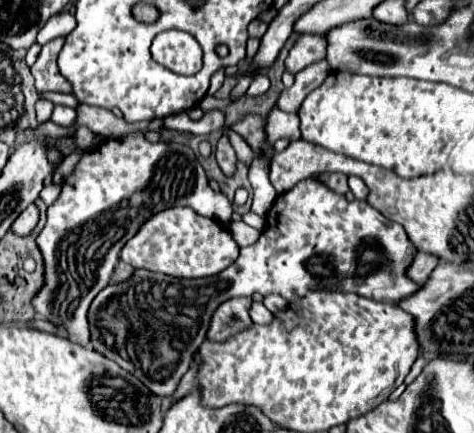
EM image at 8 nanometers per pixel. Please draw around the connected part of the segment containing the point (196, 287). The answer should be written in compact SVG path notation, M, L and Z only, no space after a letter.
M305 178L301 180L297 186L293 186L289 192L281 194L277 198L277 202L273 204L273 210L269 210L267 214L267 228L263 230L263 234L259 236L259 240L253 244L253 246L247 246L247 248L241 248L241 254L237 258L237 262L229 268L225 268L221 274L217 276L209 276L209 278L197 278L197 280L185 280L185 278L173 278L173 276L165 276L165 274L155 274L155 272L149 272L149 270L135 270L133 276L129 280L119 282L119 284L109 284L105 286L93 300L91 304L91 314L89 314L89 322L93 324L91 326L91 344L93 348L99 352L99 354L105 354L109 360L117 362L121 368L129 370L133 376L137 376L153 394L157 396L163 396L163 398L169 398L173 396L173 392L177 390L179 386L179 380L183 378L183 374L189 370L191 362L193 362L193 352L201 346L201 342L205 340L205 334L207 334L207 328L209 328L209 322L211 322L211 316L213 312L227 300L231 298L241 298L241 296L253 296L255 292L259 292L261 296L267 296L267 294L281 294L287 302L295 302L299 298L305 298L309 292L313 290L337 290L337 292L353 292L353 294L359 294L359 296L365 296L365 298L373 298L373 300L383 300L383 302L397 302L409 294L413 294L415 290L419 290L419 284L415 282L409 282L409 278L405 278L405 266L409 266L409 262L413 260L413 254L415 254L415 246L409 242L405 230L401 224L397 222L391 222L387 220L385 216L381 216L373 206L369 206L367 202L361 202L361 200L353 200L349 202L345 198L345 194L337 194L333 192L325 182L317 180L317 178Z

